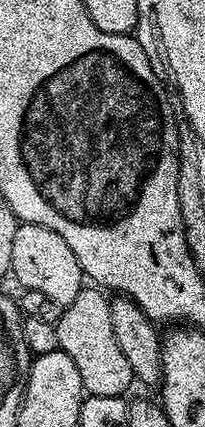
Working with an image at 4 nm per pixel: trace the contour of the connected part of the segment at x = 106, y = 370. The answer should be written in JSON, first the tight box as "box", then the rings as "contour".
{"box":[55,285,135,397],"contour":[[[93,285],[82,286],[79,297],[63,308],[55,324],[59,350],[75,361],[86,392],[99,397],[124,396],[125,390],[135,383],[131,365],[127,365],[127,357],[123,357],[119,341],[115,341],[115,329],[111,329],[109,300],[110,296],[104,290]]]}

